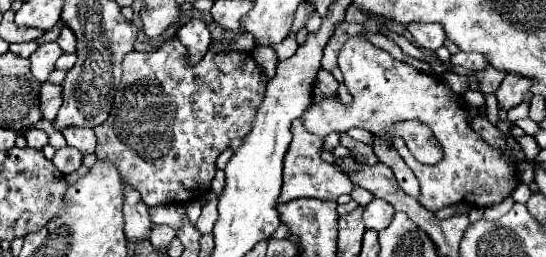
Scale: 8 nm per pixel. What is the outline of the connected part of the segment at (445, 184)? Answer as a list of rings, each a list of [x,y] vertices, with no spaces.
[[[351,37],[339,51],[339,69],[343,71],[345,85],[353,97],[351,105],[343,105],[339,97],[325,98],[311,105],[303,115],[307,131],[327,137],[331,131],[349,131],[351,127],[367,129],[373,135],[385,135],[389,127],[401,121],[423,121],[437,137],[443,149],[443,159],[435,165],[419,163],[407,149],[401,137],[389,137],[389,143],[397,149],[407,167],[415,173],[421,185],[419,203],[437,211],[451,203],[465,201],[473,207],[485,208],[503,203],[519,185],[517,167],[509,161],[503,149],[489,145],[469,123],[467,109],[461,99],[445,85],[445,81],[431,73],[421,73],[413,65],[393,59],[387,51],[375,47],[369,41]]]

